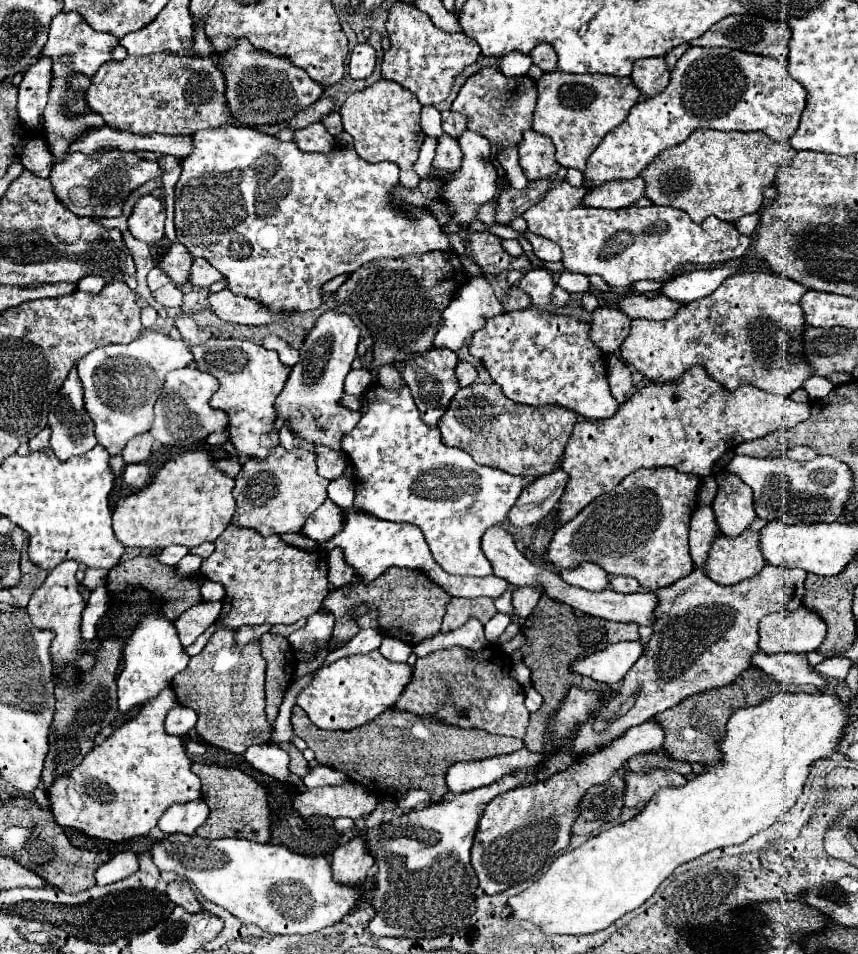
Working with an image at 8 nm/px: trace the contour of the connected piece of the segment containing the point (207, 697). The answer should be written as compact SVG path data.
M218 628L204 650L190 658L186 670L172 678L172 690L182 706L196 710L198 736L218 748L234 754L244 754L252 744L270 742L270 724L264 712L264 670L266 662L260 654L260 642L252 640L246 646L236 644L236 630Z

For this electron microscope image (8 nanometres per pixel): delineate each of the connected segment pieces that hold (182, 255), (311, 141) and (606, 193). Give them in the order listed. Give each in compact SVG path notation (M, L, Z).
M172 242L168 252L162 256L162 260L156 264L164 274L172 278L174 284L188 284L188 272L192 266L192 258L188 250L180 242Z
M314 122L312 126L306 126L302 130L294 132L296 146L302 152L324 152L328 154L334 148L334 138L324 130L324 126L320 122Z
M640 176L632 180L612 180L602 184L600 188L590 188L586 198L582 198L582 204L588 208L626 208L638 198L644 196L644 180Z

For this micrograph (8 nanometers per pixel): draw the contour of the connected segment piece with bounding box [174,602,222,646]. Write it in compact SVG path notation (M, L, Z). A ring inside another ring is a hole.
M200 602L186 610L176 622L176 632L182 646L192 644L208 626L212 626L220 614L222 602Z

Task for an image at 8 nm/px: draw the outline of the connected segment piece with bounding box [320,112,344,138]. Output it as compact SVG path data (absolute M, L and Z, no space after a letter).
M332 112L332 114L326 114L322 120L320 120L324 126L326 126L326 130L336 138L344 128L342 128L342 120L340 120L340 114L338 112Z

